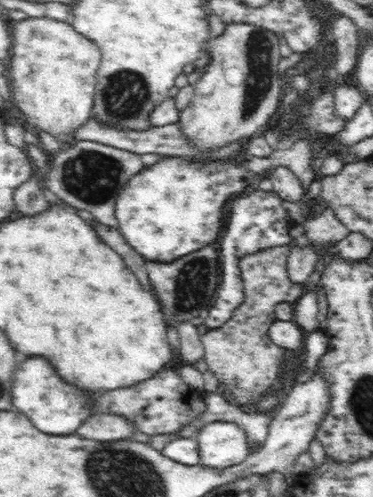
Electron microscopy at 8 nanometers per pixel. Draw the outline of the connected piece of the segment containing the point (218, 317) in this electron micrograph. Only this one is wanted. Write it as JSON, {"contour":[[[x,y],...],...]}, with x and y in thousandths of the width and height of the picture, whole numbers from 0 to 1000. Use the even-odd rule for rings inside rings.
{"contour":[[[689,380],[684,386],[635,392],[611,408],[606,457],[584,473],[584,489],[576,493],[584,503],[584,549],[592,551],[592,563],[584,565],[558,640],[547,646],[560,660],[592,660],[617,642],[627,622],[638,622],[638,610],[651,606],[651,565],[638,533],[649,517],[777,489],[780,477],[769,471],[769,461],[786,447],[772,425],[756,419],[756,404],[732,382]]]}

